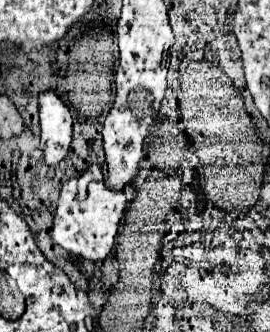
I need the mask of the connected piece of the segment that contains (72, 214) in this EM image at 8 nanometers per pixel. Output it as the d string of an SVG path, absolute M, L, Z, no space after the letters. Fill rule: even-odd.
M93 164L85 172L81 172L77 178L71 178L69 182L63 184L57 212L55 212L53 240L75 256L83 256L93 262L103 260L111 254L125 204L127 204L125 194L113 188L107 188L103 182L101 166ZM81 178L87 178L87 184L81 182Z

